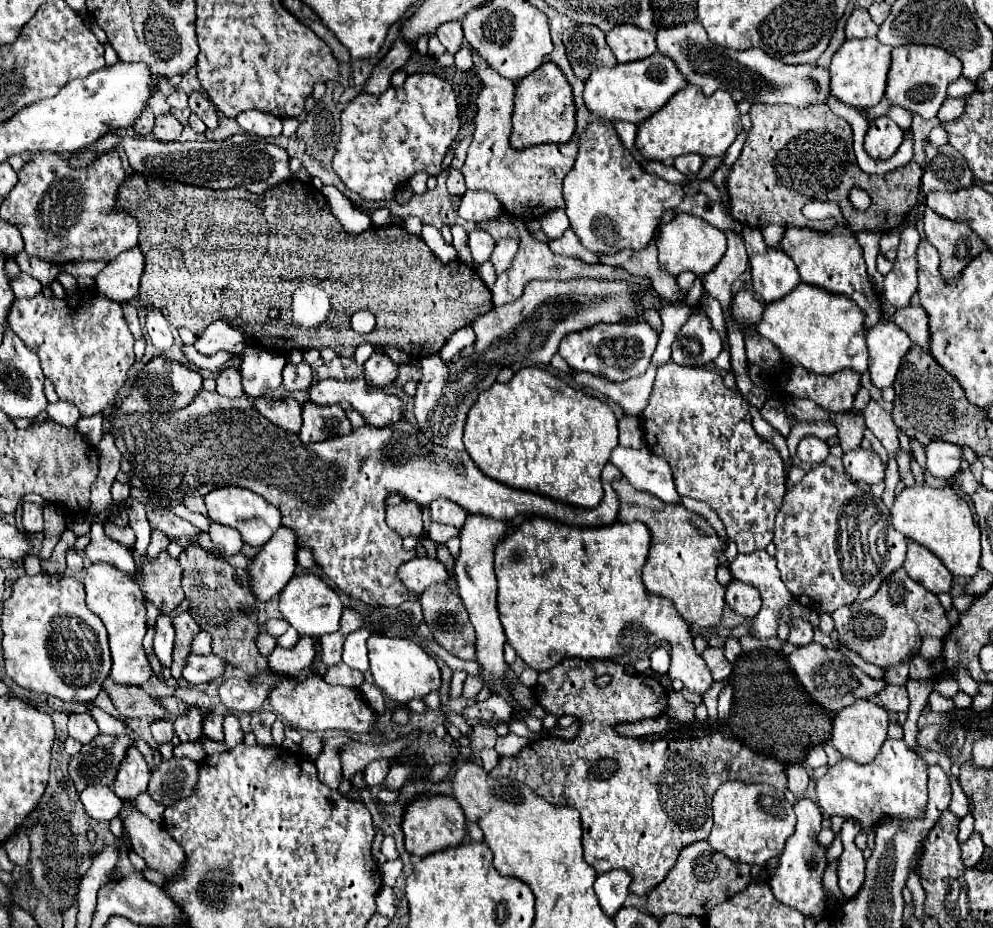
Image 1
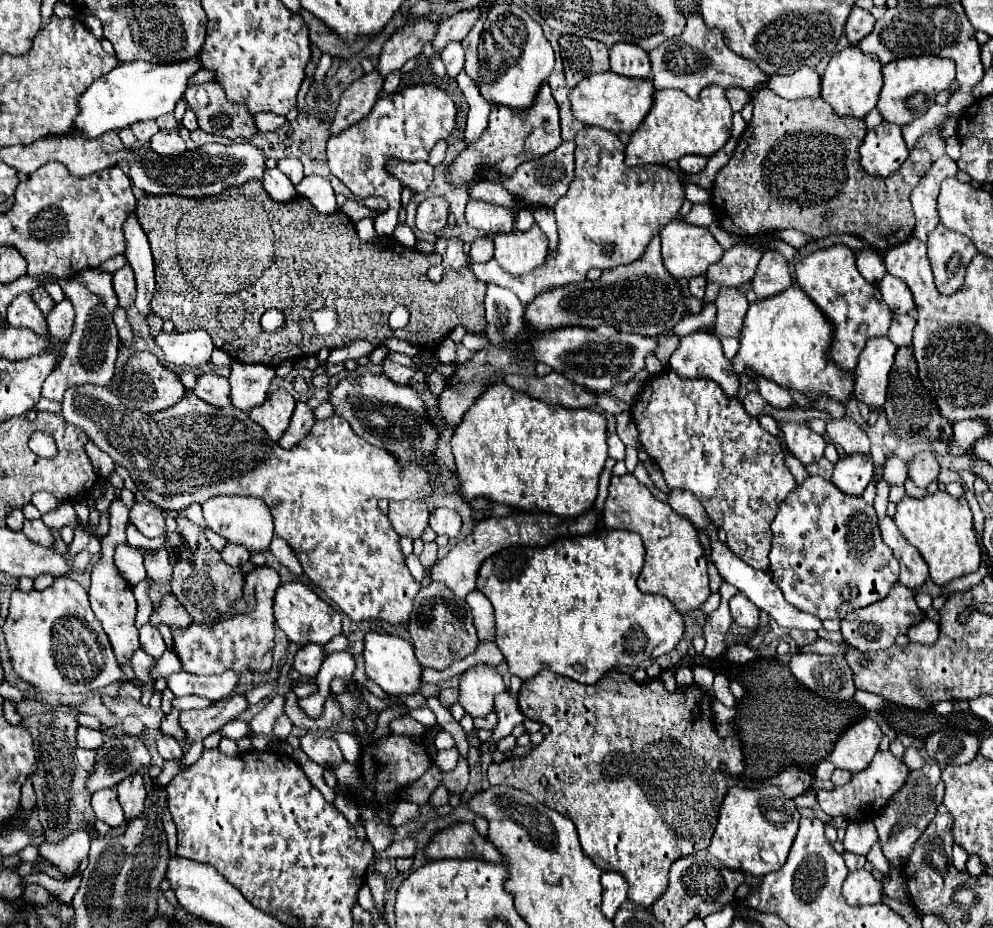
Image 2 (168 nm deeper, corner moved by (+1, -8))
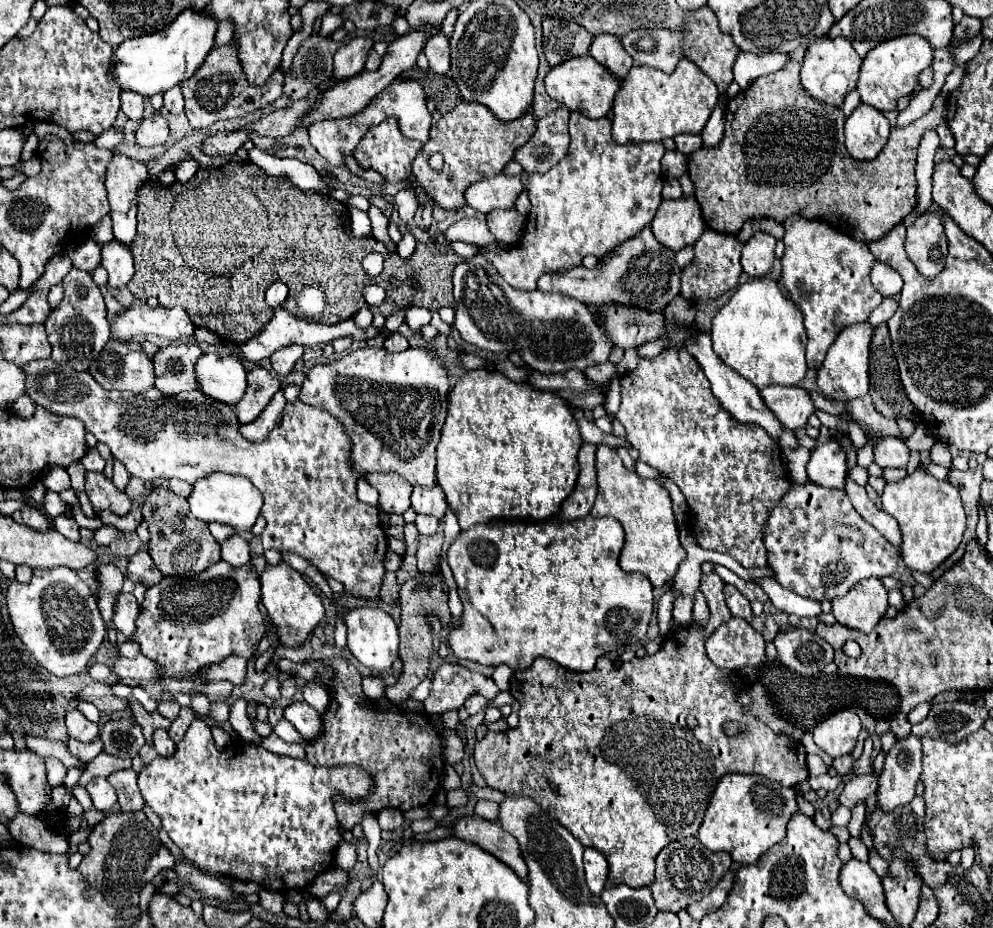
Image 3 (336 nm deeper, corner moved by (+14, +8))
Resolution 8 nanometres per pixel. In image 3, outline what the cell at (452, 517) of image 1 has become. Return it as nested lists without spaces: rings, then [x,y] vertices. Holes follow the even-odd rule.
[[[416,486],[414,492],[412,492],[412,508],[418,514],[434,516],[434,518],[440,520],[448,512],[444,490],[440,486],[434,486],[434,488]]]

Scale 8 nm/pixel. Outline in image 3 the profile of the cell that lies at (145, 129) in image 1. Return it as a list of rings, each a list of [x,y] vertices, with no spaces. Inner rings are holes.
[[[122,90],[120,102],[122,102],[122,112],[130,120],[140,120],[142,118],[142,112],[144,112],[144,96],[140,96],[136,92],[130,92],[130,90]]]

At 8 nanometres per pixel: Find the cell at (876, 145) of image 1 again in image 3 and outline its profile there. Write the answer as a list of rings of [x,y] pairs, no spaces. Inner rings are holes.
[[[860,104],[844,124],[846,150],[854,160],[874,160],[890,134],[890,122],[872,106]]]

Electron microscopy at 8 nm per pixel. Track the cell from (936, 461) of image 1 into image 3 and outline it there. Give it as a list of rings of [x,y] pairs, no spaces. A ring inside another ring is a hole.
[[[882,438],[874,444],[874,462],[880,468],[906,468],[908,464],[908,448],[900,438]]]

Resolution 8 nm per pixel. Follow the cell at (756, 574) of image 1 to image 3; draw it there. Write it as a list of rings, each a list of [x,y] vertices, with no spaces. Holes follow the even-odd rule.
[[[696,594],[696,600],[694,600],[694,616],[692,616],[694,622],[702,622],[706,624],[708,622],[708,606],[704,606],[704,596]]]

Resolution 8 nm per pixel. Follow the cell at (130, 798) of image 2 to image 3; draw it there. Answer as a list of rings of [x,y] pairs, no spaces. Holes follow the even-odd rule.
[[[132,768],[118,770],[108,780],[118,792],[118,804],[122,808],[122,812],[144,810],[144,798],[138,790],[138,774]]]

